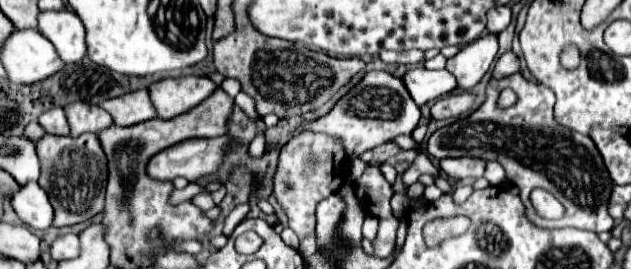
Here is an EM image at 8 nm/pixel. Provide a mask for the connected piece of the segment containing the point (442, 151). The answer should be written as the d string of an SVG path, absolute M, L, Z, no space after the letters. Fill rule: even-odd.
M514 73L506 79L490 79L486 87L486 101L468 117L454 121L438 131L434 131L428 139L428 155L436 159L444 157L480 157L480 159L496 159L512 185L520 189L520 199L526 205L528 219L544 229L556 227L572 227L578 221L578 227L602 227L602 231L610 231L614 221L608 215L608 197L612 193L612 181L604 167L602 157L594 141L588 135L574 133L556 123L554 115L554 93L544 85L532 83L522 77L522 73ZM510 87L518 95L518 103L508 109L498 109L496 99L502 89ZM542 187L550 191L562 205L564 217L558 221L546 221L532 211L530 193L532 189Z

